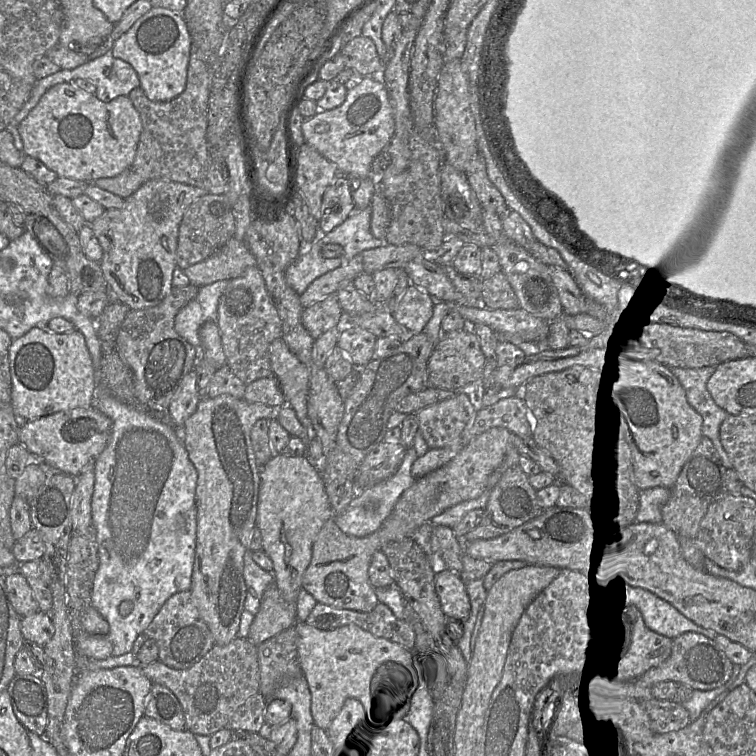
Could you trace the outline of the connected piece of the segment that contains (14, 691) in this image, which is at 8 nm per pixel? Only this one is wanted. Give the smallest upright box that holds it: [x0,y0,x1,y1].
[6,674,48,736]

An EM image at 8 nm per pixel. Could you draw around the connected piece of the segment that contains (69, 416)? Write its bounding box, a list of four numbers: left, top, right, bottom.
[18,406,112,477]

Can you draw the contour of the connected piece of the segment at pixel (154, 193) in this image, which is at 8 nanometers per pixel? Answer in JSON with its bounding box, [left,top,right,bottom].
[90,179,206,310]

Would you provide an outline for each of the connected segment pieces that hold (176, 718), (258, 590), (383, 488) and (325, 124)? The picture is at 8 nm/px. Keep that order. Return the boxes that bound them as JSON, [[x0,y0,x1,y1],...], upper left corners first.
[[144,683,186,729],[237,549,274,639],[333,447,418,538],[302,76,394,177]]

